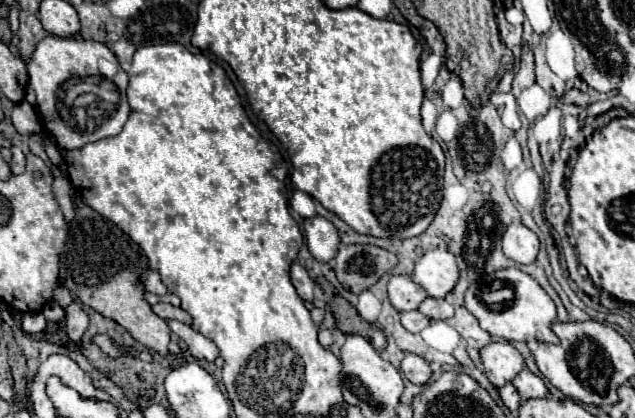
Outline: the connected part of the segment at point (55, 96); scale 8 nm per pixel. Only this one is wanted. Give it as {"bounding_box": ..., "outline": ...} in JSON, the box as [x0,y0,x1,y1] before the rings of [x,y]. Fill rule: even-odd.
{"bounding_box":[26,35,130,151],"outline":[[[48,35],[36,45],[36,51],[26,65],[28,83],[36,91],[36,109],[40,113],[44,131],[62,151],[78,149],[86,143],[118,135],[128,119],[130,107],[124,93],[124,81],[118,85],[114,81],[106,81],[100,75],[98,61],[102,57],[116,61],[112,51],[104,43]],[[84,93],[94,93],[100,101],[88,107],[74,107],[74,101]]]}

